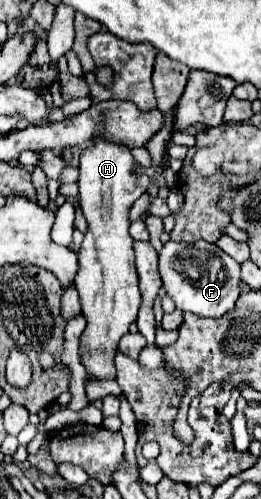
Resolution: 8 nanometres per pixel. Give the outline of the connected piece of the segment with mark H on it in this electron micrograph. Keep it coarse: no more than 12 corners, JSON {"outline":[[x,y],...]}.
{"outline":[[123,144],[81,152],[83,364],[113,356],[141,292],[129,210],[151,178]]}

